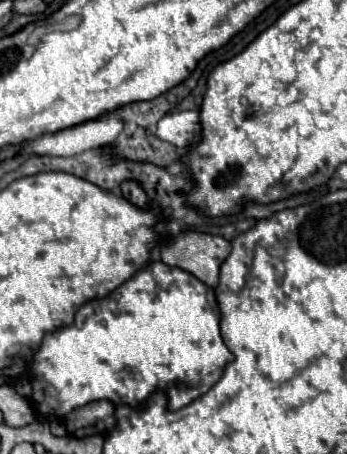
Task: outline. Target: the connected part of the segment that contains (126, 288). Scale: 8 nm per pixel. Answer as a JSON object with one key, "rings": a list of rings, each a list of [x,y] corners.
{"rings":[[[152,261],[104,299],[84,303],[70,327],[46,333],[32,365],[32,403],[40,417],[60,419],[72,409],[98,399],[140,407],[148,395],[160,389],[168,393],[170,409],[180,409],[206,393],[222,377],[230,361],[232,353],[220,335],[220,311],[214,289],[188,271]]]}

